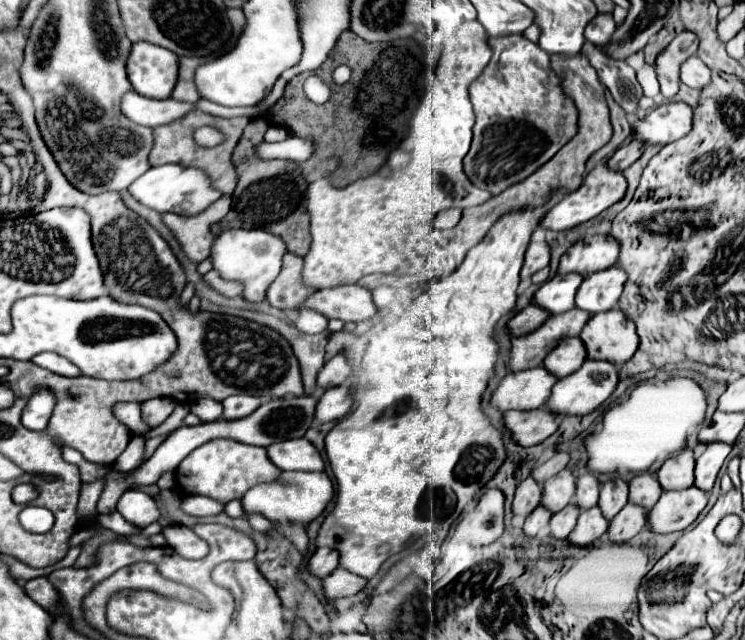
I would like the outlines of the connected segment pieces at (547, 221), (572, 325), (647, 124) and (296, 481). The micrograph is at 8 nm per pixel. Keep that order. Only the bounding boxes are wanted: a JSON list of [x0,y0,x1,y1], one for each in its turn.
[[541,157,627,231],[507,309,589,373],[633,103,693,145],[243,471,333,523]]

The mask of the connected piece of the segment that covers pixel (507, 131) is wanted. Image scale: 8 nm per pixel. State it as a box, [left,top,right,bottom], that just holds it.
[463,35,577,195]

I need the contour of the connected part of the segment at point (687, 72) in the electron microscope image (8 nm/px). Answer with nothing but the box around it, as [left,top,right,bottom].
[681,56,709,89]

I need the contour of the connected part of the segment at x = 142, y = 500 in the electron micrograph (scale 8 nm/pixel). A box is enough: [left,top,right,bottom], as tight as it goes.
[117,489,159,527]

